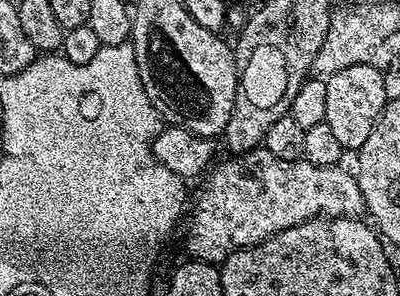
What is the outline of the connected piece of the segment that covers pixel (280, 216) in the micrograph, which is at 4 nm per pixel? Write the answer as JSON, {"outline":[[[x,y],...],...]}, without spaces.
{"outline":[[[264,148],[250,150],[247,154],[230,156],[227,159],[227,162],[219,161],[209,171],[205,179],[206,187],[199,192],[198,199],[194,202],[194,211],[190,214],[190,227],[186,230],[186,250],[190,253],[187,255],[193,261],[221,264],[237,250],[247,250],[250,246],[260,244],[296,224],[304,224],[319,216],[341,218],[363,213],[358,179],[351,171],[349,174],[348,171],[342,170],[341,165],[317,166],[305,160],[285,162],[272,156],[272,152]]]}

